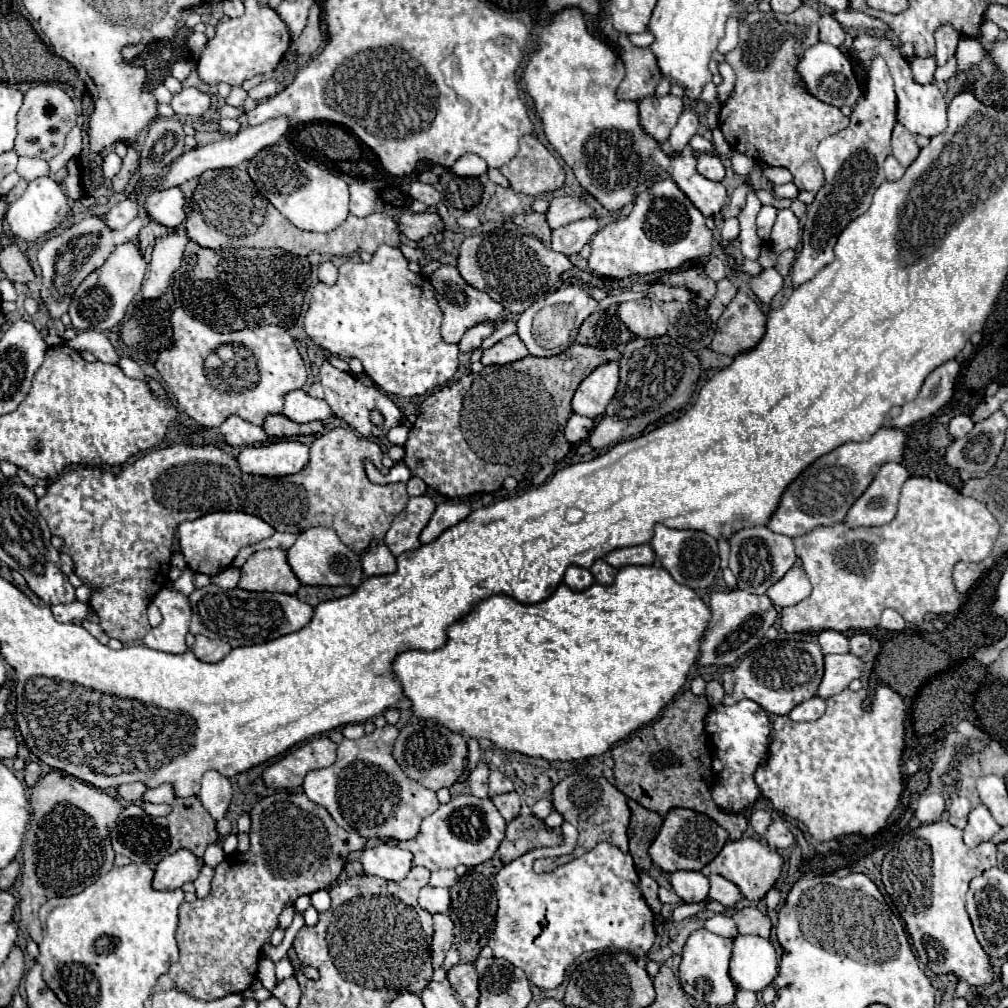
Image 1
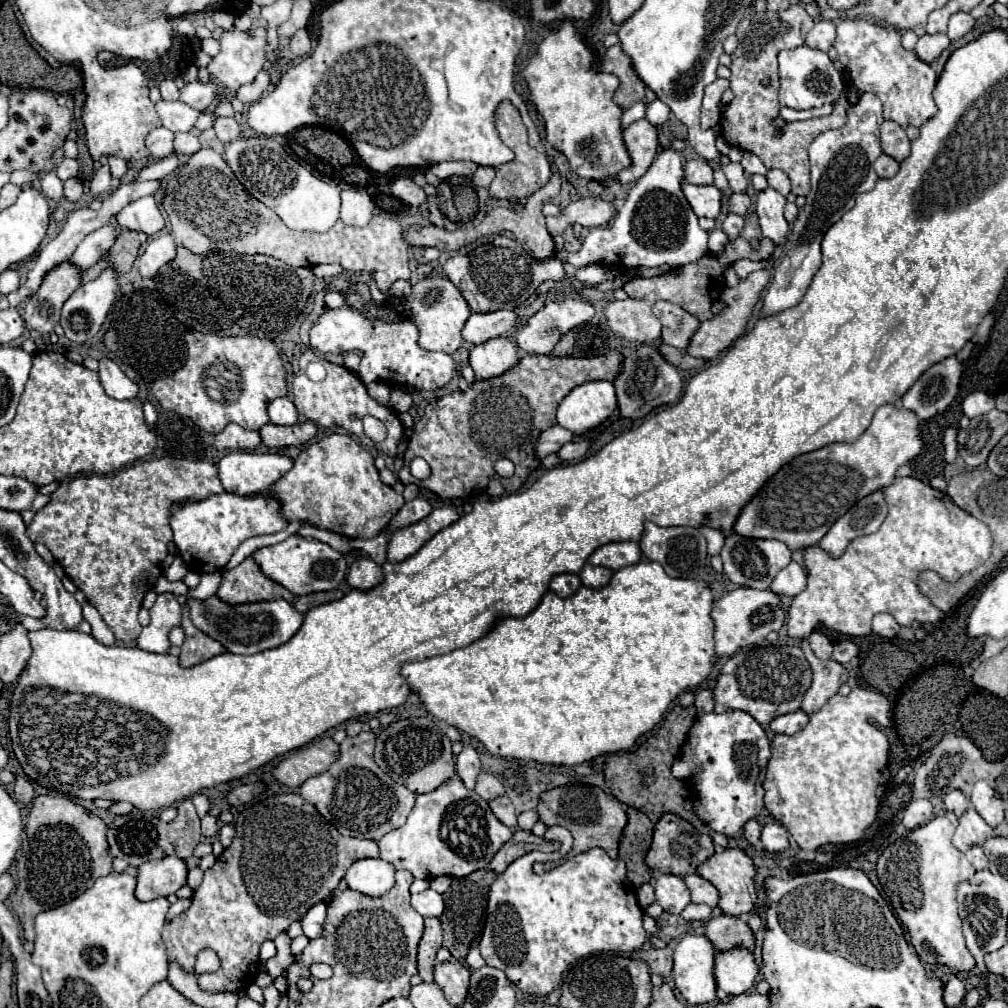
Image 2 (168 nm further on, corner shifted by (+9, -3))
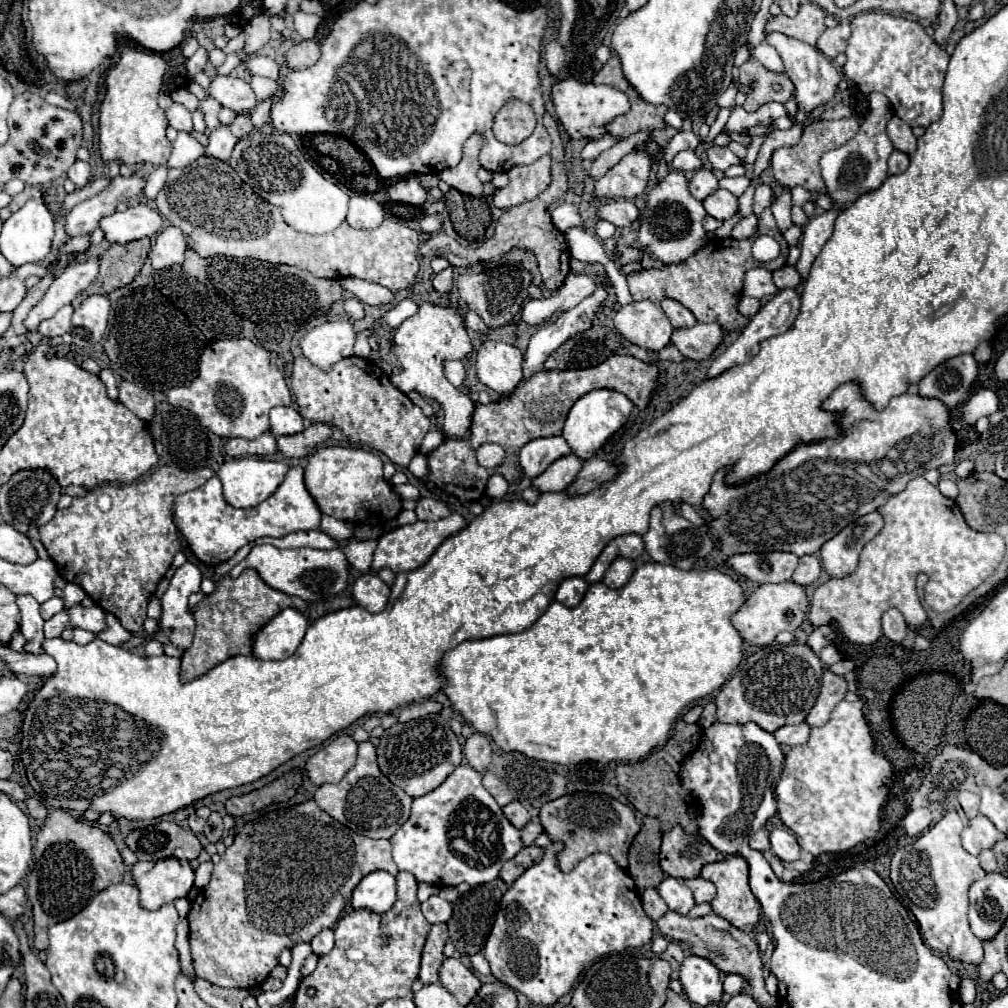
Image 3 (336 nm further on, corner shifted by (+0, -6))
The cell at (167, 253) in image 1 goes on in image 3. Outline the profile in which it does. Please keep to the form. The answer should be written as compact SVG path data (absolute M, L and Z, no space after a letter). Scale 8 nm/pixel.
M164 227L152 243L150 261L154 269L166 269L170 265L184 263L184 251L186 251L186 239L184 233L178 227Z

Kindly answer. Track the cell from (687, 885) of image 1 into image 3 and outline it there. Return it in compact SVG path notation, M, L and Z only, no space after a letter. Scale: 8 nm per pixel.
M666 877L660 883L658 893L664 899L664 903L668 905L668 909L672 909L680 915L688 915L688 911L696 905L694 895L690 893L690 889L676 877Z

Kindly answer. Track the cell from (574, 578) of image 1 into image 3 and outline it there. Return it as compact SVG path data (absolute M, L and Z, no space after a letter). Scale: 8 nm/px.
M568 577L566 581L560 583L560 587L556 591L556 599L560 603L564 603L566 607L574 607L582 601L586 589L588 589L588 583L584 577Z

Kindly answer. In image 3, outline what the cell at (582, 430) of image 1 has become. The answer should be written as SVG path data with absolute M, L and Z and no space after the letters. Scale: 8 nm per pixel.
M552 435L552 437L542 437L542 439L534 439L530 443L526 443L520 449L520 465L524 469L524 477L538 477L542 471L546 471L546 467L572 453L570 445L566 443L566 439L562 435Z

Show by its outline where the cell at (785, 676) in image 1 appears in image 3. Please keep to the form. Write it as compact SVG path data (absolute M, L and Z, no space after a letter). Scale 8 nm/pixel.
M768 645L762 647L758 651L754 651L752 655L748 655L736 669L736 673L730 677L730 681L720 689L720 693L716 695L714 703L718 707L716 711L716 719L722 723L748 723L754 721L758 723L764 731L774 733L778 727L782 725L798 725L806 719L806 715L810 713L818 693L822 687L822 661L818 659L818 655L812 653L812 649L808 645Z

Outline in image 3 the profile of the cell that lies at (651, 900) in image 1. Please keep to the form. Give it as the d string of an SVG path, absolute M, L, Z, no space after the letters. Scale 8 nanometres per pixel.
M668 911L664 917L660 917L656 921L658 929L662 931L664 937L668 939L674 939L674 941L688 941L692 943L690 951L694 955L700 955L700 957L706 957L710 959L720 971L724 971L726 975L728 973L740 973L742 977L746 977L748 985L750 985L750 995L754 997L754 1001L762 1007L772 1007L776 1005L776 997L768 995L766 989L764 989L764 977L762 977L762 959L760 959L760 949L758 949L758 943L756 939L752 937L752 933L746 933L738 927L734 927L730 921L726 921L724 917L716 915L716 913L710 913L706 917L700 917L700 919L692 919L692 917L686 917L686 915L680 915L680 913L674 913L674 911Z

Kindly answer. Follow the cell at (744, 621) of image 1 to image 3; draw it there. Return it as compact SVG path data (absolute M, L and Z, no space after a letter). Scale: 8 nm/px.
M784 581L784 583L776 583L776 585L768 583L768 585L760 585L752 595L748 595L742 609L738 609L738 613L734 613L732 625L738 629L744 643L756 645L756 647L766 647L776 639L776 635L780 631L798 629L800 623L804 621L806 609L808 609L808 599L800 585L796 585L792 581Z

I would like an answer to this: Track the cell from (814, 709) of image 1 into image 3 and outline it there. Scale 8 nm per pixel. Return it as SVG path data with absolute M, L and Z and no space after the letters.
M806 721L800 725L784 725L778 731L774 731L776 741L780 745L790 745L790 747L806 743L808 735L810 735L810 725L806 725Z

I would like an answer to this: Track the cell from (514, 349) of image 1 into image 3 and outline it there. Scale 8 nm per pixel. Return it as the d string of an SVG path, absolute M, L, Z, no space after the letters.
M484 341L478 349L478 379L498 395L514 391L522 381L522 353L518 347L502 341Z

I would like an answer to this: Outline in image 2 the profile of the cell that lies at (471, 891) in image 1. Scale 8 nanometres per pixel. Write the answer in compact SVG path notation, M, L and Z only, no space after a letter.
M477 870L461 880L453 880L449 890L443 894L445 912L439 918L443 928L443 946L457 958L463 960L475 940L479 940L485 926L485 910L487 910L487 894L489 886L495 882L497 874L493 870Z

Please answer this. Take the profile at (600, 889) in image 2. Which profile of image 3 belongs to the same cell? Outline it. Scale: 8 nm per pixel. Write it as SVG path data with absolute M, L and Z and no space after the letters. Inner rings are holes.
M552 843L546 849L542 861L526 869L508 887L500 903L502 909L496 915L492 933L482 951L490 963L492 975L498 981L506 983L514 991L524 993L532 1003L540 1005L554 1005L562 995L566 995L572 989L580 971L591 964L592 959L650 943L654 927L652 919L642 909L640 893L636 891L632 877L608 853L594 853L580 861L570 873L562 873L556 863L556 857L562 849L562 843ZM528 921L532 923L530 931L526 927Z

